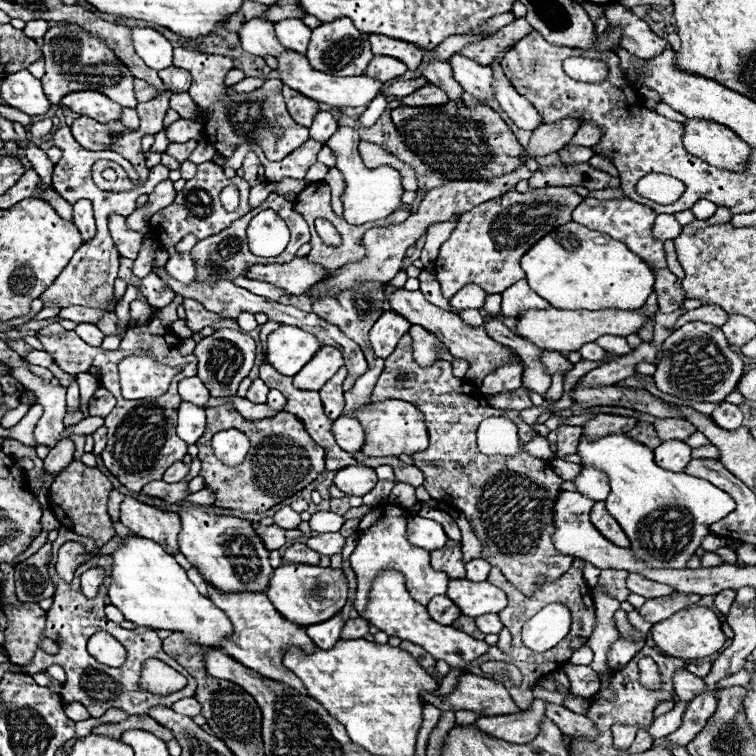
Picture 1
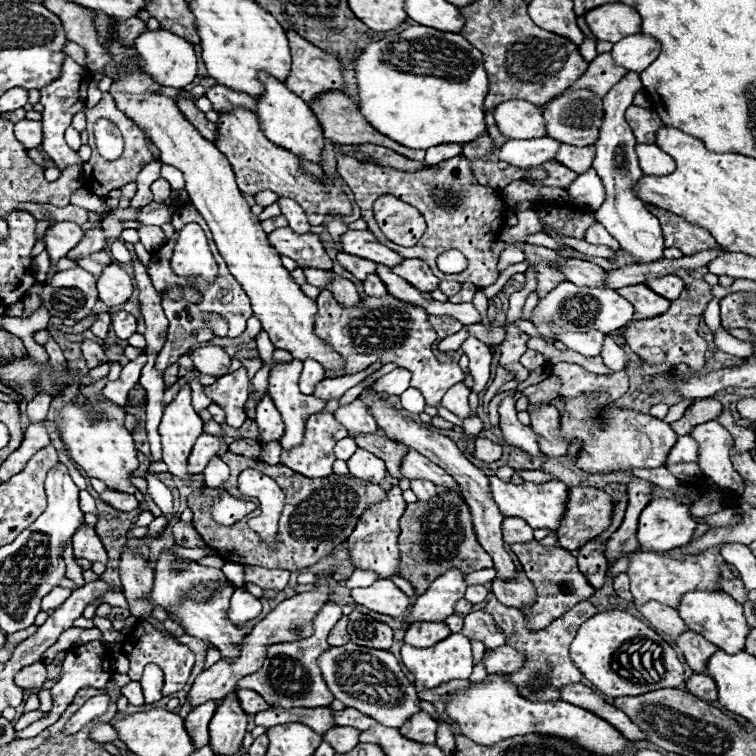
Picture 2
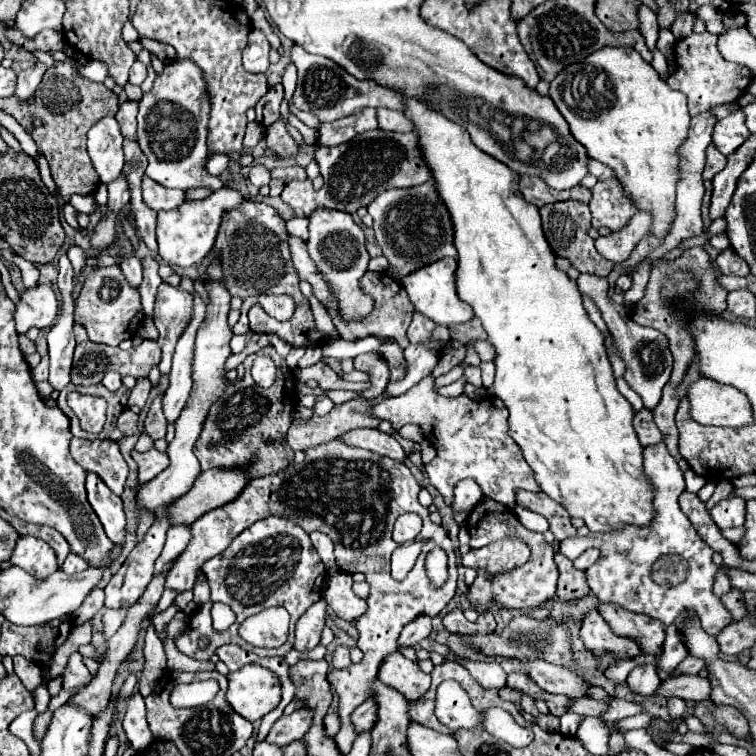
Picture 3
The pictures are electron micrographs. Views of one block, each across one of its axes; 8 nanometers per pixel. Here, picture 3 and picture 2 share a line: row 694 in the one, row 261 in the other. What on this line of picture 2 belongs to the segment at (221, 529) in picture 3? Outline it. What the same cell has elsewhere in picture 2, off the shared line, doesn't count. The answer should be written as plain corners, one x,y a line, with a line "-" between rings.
344,252
338,254
338,264
348,270
350,274
354,274
358,280
366,280
368,274
372,274
376,270
376,264
370,260
362,260
358,256
346,256

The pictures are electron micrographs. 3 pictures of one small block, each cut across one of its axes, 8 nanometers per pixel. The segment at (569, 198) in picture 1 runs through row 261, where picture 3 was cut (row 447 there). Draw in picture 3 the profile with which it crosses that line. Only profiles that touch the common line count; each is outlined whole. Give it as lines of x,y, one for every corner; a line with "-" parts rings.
426,376
410,392
394,398
386,398
370,408
376,418
386,418
394,428
402,428
408,422
414,422
422,428
428,442
434,444
438,456
426,466
430,484
444,496
444,502
450,506
454,500
454,486
462,478
474,478
482,488
484,496
490,496
508,508
516,504
516,490
524,488
530,492
540,492
534,472
530,472
522,450
508,436
508,412
502,400
496,396
484,396
472,400
468,396
446,398
440,396
434,388
434,376

